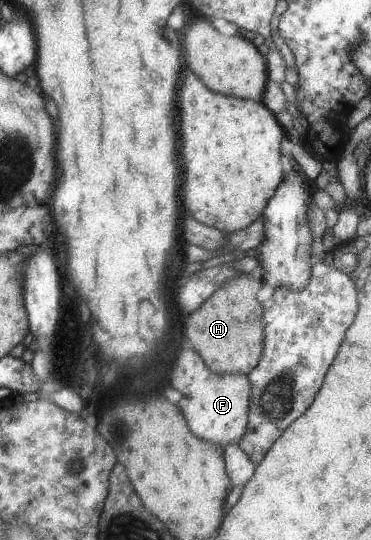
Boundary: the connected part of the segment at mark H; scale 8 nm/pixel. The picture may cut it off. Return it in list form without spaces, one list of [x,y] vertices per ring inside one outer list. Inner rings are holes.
[[[240,273],[224,281],[185,319],[187,345],[197,351],[211,373],[247,375],[259,361],[263,343],[261,305],[255,298],[262,281],[250,273]]]

